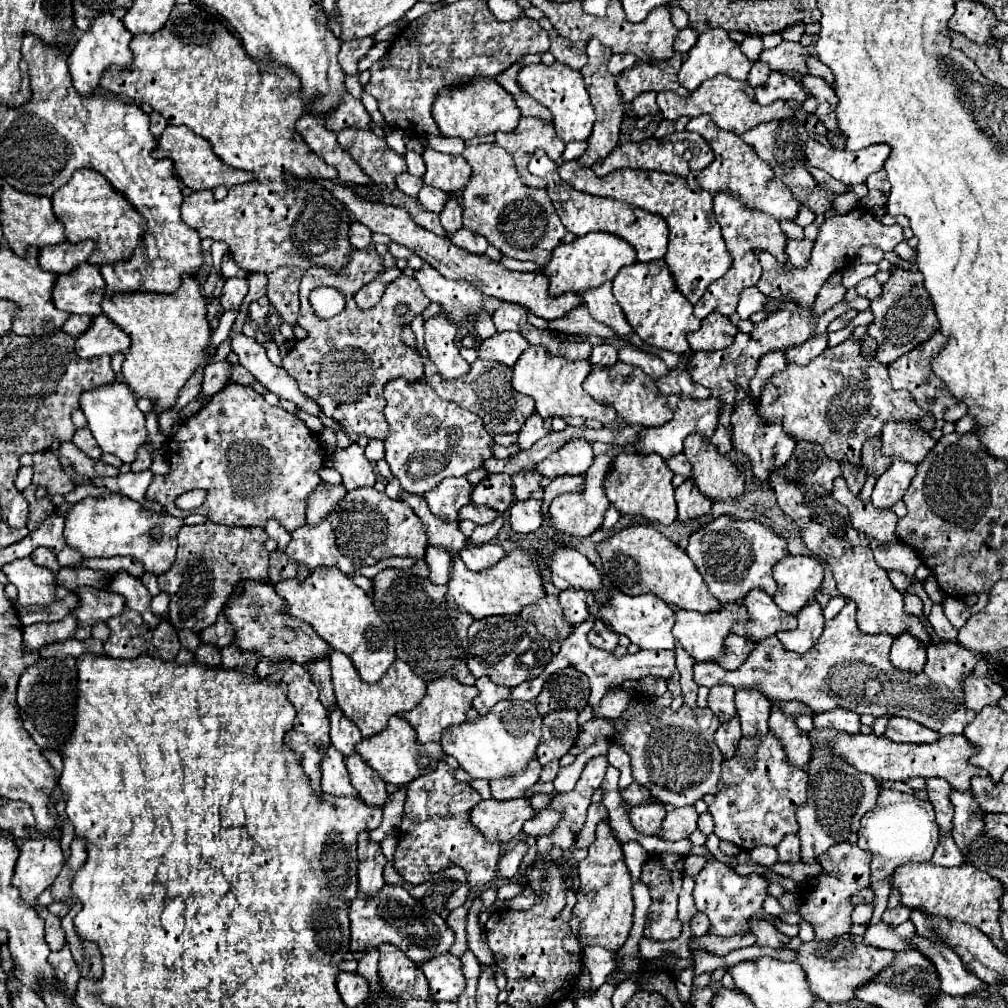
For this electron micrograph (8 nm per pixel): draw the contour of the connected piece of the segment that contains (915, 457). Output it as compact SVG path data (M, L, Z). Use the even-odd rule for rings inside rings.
M892 422L892 424L886 424L882 430L882 454L890 458L900 458L910 464L920 464L932 450L932 446L934 446L934 440L930 438L928 432L912 432L906 428L906 422L898 422L898 424Z

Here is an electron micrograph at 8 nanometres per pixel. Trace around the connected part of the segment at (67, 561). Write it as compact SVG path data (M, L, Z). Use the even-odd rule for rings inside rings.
M65 546L64 550L57 555L57 562L61 567L74 566L84 560L84 558L86 557L82 556L77 550Z

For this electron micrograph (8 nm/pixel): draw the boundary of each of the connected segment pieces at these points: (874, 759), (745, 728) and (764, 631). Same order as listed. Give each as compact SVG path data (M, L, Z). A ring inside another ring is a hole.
M812 728L808 734L808 740L812 744L826 742L826 746L842 756L850 766L854 766L858 772L870 774L872 778L880 780L882 784L888 780L894 782L906 782L910 778L922 776L922 778L944 778L954 790L970 790L970 780L974 776L986 776L988 772L984 768L976 768L968 764L968 758L974 754L972 744L966 742L964 736L942 736L940 742L934 744L900 744L892 742L886 736L864 736L864 734L844 734L836 730L818 730Z
M738 690L736 710L742 724L742 734L746 738L752 738L756 734L768 734L770 700L764 698L764 694L760 694L758 690Z
M752 590L744 598L744 606L748 610L750 620L746 624L738 624L736 628L732 628L732 632L744 636L746 640L760 642L778 632L796 628L796 616L784 614L776 606L772 596L768 596L764 590Z

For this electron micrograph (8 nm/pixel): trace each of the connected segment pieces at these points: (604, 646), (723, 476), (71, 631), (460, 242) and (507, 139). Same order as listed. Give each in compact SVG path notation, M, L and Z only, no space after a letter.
M596 618L596 620L594 620L594 628L588 632L588 642L590 642L594 648L612 652L612 650L618 646L618 634L616 634L604 620Z
M692 434L692 438L686 438L684 456L692 464L692 476L690 476L692 482L708 500L712 502L730 500L730 498L738 498L744 492L744 474L738 474L738 468L728 458L720 456L716 446L712 446L706 438L696 438L696 434Z
M68 614L64 620L60 622L36 622L30 626L22 628L24 634L24 652L32 652L32 650L40 650L46 644L54 644L54 642L64 642L74 638L78 630L78 620Z
M464 228L454 236L450 236L450 240L460 248L470 250L472 254L484 254L488 248L488 242L482 238L482 234L472 234L470 230L464 230Z
M520 118L514 132L496 132L496 144L512 154L518 174L526 186L546 188L542 178L536 178L528 172L528 160L536 148L542 148L548 158L560 158L564 152L564 142L556 136L554 126L540 122L536 118Z

